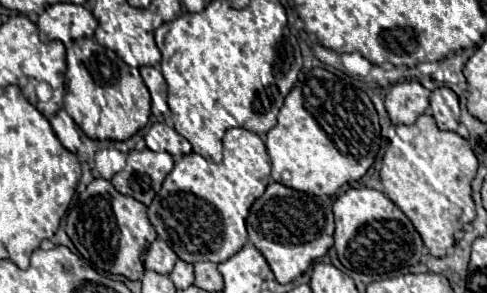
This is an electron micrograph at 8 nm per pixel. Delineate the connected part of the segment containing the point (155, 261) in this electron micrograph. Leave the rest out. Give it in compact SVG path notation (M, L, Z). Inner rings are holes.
M156 239L148 253L146 253L146 259L144 259L144 267L154 271L154 273L160 273L160 275L168 275L176 263L176 253L160 239Z

